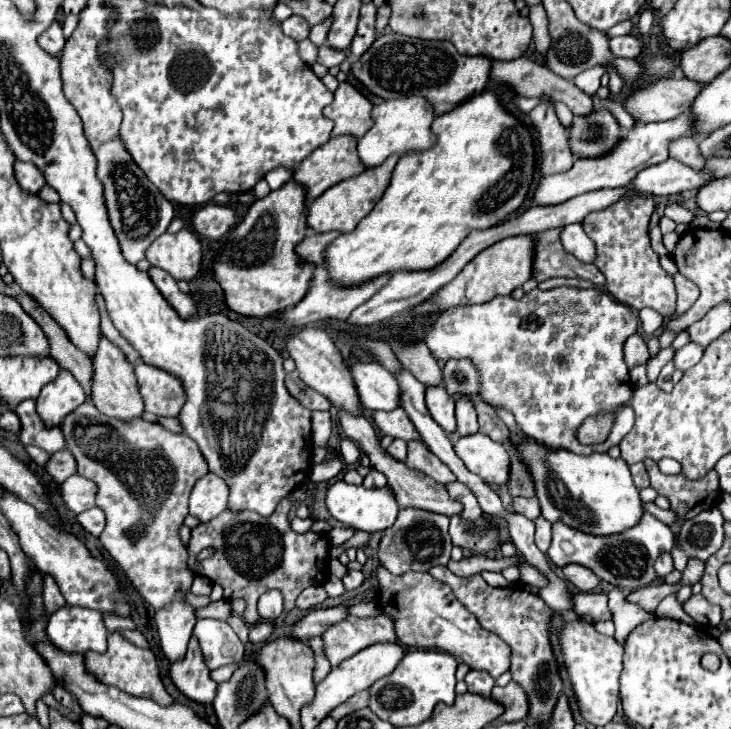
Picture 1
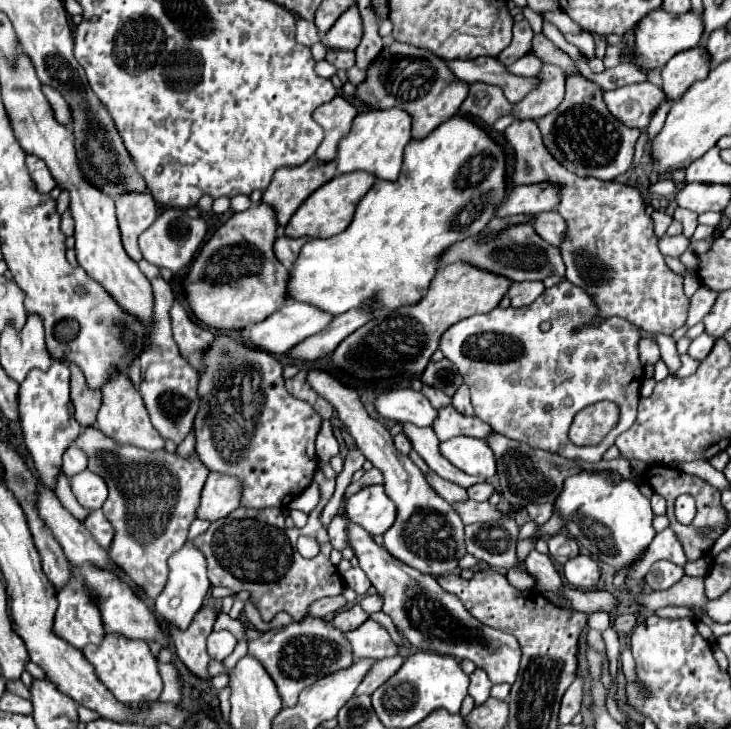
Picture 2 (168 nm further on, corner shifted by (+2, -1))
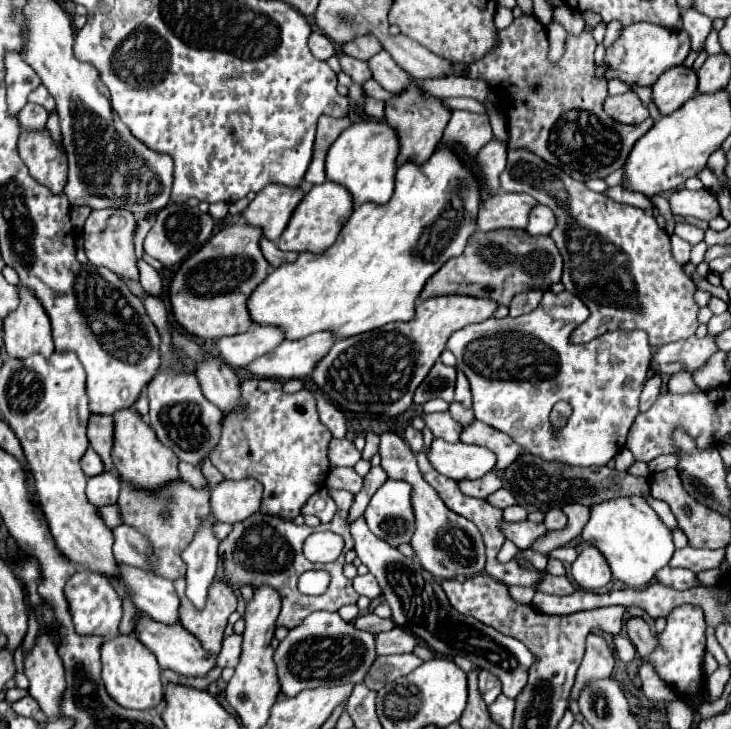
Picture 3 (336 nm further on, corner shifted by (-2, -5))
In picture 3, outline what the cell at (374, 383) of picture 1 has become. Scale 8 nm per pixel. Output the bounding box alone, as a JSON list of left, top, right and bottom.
[424,413,462,443]

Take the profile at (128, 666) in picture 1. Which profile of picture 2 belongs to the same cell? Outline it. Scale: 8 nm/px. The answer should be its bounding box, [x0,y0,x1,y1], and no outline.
[82,633,162,705]

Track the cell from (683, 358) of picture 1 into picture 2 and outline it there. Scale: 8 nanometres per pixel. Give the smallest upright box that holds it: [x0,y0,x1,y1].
[688,333,714,361]

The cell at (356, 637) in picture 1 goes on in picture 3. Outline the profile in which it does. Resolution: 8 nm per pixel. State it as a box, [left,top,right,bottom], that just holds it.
[376,627,418,655]

